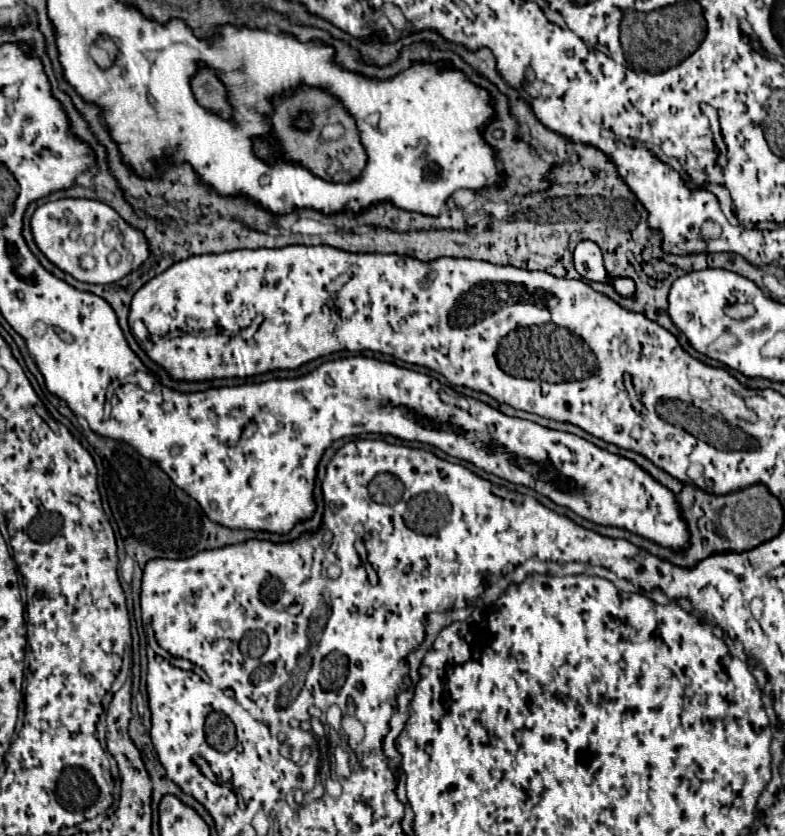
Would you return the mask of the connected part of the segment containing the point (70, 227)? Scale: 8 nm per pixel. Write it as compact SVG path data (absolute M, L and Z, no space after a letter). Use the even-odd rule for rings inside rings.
M63 198L39 206L31 218L31 228L41 252L63 272L69 272L81 282L113 284L137 270L151 254L145 234L127 224L111 206L97 200ZM89 254L95 258L95 268L85 270L79 258Z

